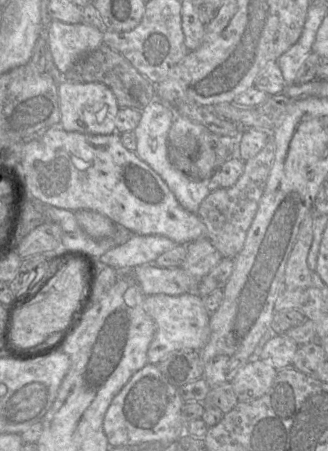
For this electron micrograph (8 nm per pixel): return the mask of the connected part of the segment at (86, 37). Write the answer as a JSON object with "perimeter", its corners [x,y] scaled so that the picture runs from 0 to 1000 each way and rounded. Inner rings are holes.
{"perimeter":[[[159,44],[149,55],[149,104],[162,135],[198,164],[256,122],[317,95],[314,69],[259,51],[204,53]]]}

